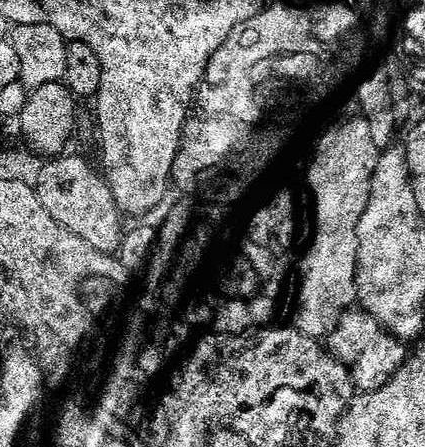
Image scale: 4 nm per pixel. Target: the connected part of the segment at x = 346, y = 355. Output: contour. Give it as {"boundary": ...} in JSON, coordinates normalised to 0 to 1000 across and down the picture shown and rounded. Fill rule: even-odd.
{"boundary":[[[845,687],[814,694],[774,749],[779,787],[826,826],[835,857],[859,875],[894,870],[936,832],[962,796],[962,781],[948,772],[955,770],[941,756],[929,754],[896,720]]]}

